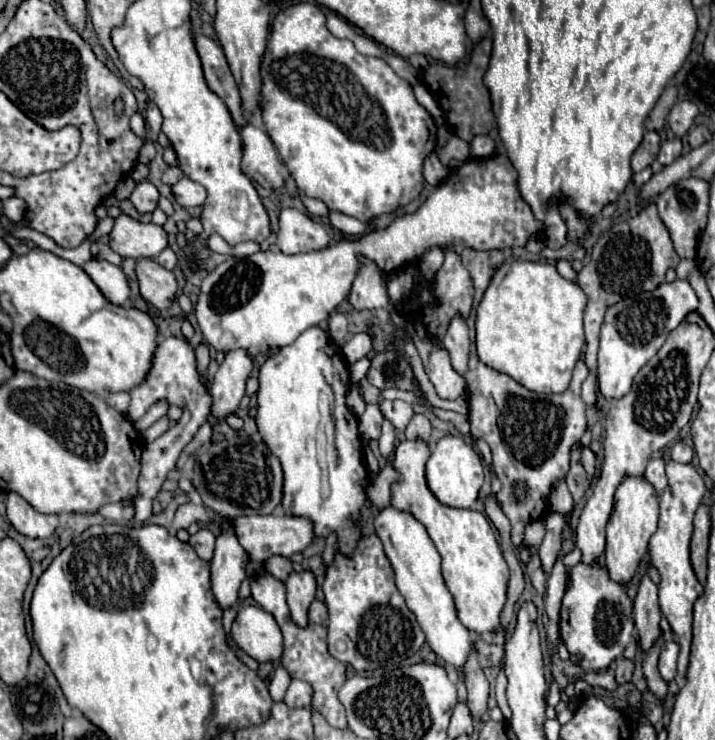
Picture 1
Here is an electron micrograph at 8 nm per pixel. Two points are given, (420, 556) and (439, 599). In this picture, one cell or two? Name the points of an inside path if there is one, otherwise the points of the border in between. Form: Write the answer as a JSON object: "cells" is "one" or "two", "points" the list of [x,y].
{"cells":"one","points":[[422,578]]}

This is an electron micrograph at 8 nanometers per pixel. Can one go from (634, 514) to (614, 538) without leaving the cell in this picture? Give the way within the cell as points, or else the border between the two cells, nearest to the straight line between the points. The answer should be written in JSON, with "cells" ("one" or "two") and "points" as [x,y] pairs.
{"cells":"one","points":[[623,531]]}

